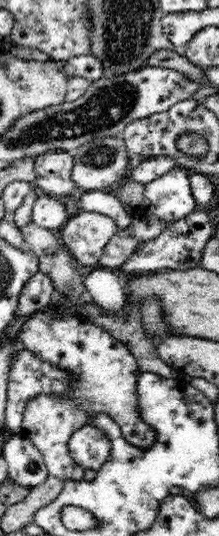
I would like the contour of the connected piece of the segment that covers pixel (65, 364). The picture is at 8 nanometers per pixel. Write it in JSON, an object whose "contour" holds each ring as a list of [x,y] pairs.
{"contour":[[[53,308],[35,312],[25,321],[18,340],[26,350],[42,360],[74,374],[74,384],[69,397],[38,395],[27,402],[20,435],[28,438],[41,452],[49,475],[71,482],[74,460],[68,450],[70,436],[81,427],[90,425],[94,415],[106,413],[120,424],[124,437],[136,448],[150,448],[156,441],[156,430],[141,417],[137,395],[138,375],[141,371],[136,358],[122,340],[112,337],[106,329],[82,316],[57,317]]]}

